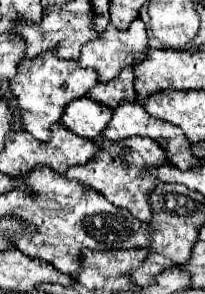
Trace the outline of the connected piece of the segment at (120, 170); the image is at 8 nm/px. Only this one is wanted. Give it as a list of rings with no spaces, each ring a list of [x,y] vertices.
[[[97,136],[97,138],[93,138],[93,142],[99,148],[99,152],[87,164],[69,168],[65,172],[65,178],[85,184],[87,188],[93,188],[95,192],[99,190],[101,196],[105,196],[111,204],[115,204],[117,208],[127,208],[137,220],[141,220],[141,222],[149,220],[151,218],[149,192],[155,188],[155,184],[159,180],[153,178],[147,172],[147,168],[161,166],[167,162],[159,144],[155,144],[155,140],[143,138],[143,136],[131,136],[131,138],[119,140],[119,142],[111,142],[103,136]]]

